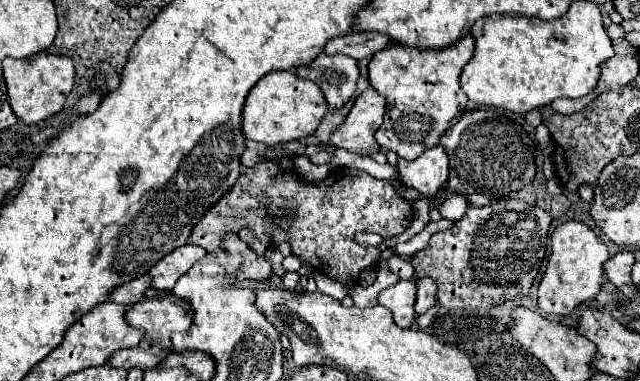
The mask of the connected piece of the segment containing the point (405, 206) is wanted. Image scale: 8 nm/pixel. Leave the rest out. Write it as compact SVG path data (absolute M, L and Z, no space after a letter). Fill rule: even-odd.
M268 148L266 152L260 154L260 160L252 168L242 168L238 182L232 186L232 190L228 190L194 226L190 234L190 244L202 246L210 254L222 248L226 234L238 234L242 228L250 228L266 248L276 248L282 242L288 242L296 258L314 266L318 272L342 282L346 288L354 288L358 284L360 274L368 268L374 268L380 262L380 254L382 254L380 248L372 248L372 246L364 248L356 244L354 232L366 230L366 232L376 232L386 240L394 238L404 232L404 220L406 226L410 224L414 216L412 204L394 190L394 184L390 180L372 178L370 174L356 168L338 168L322 182L306 182L298 174L294 166L294 158L296 154L290 154L282 148ZM282 222L288 222L290 226L282 228Z

